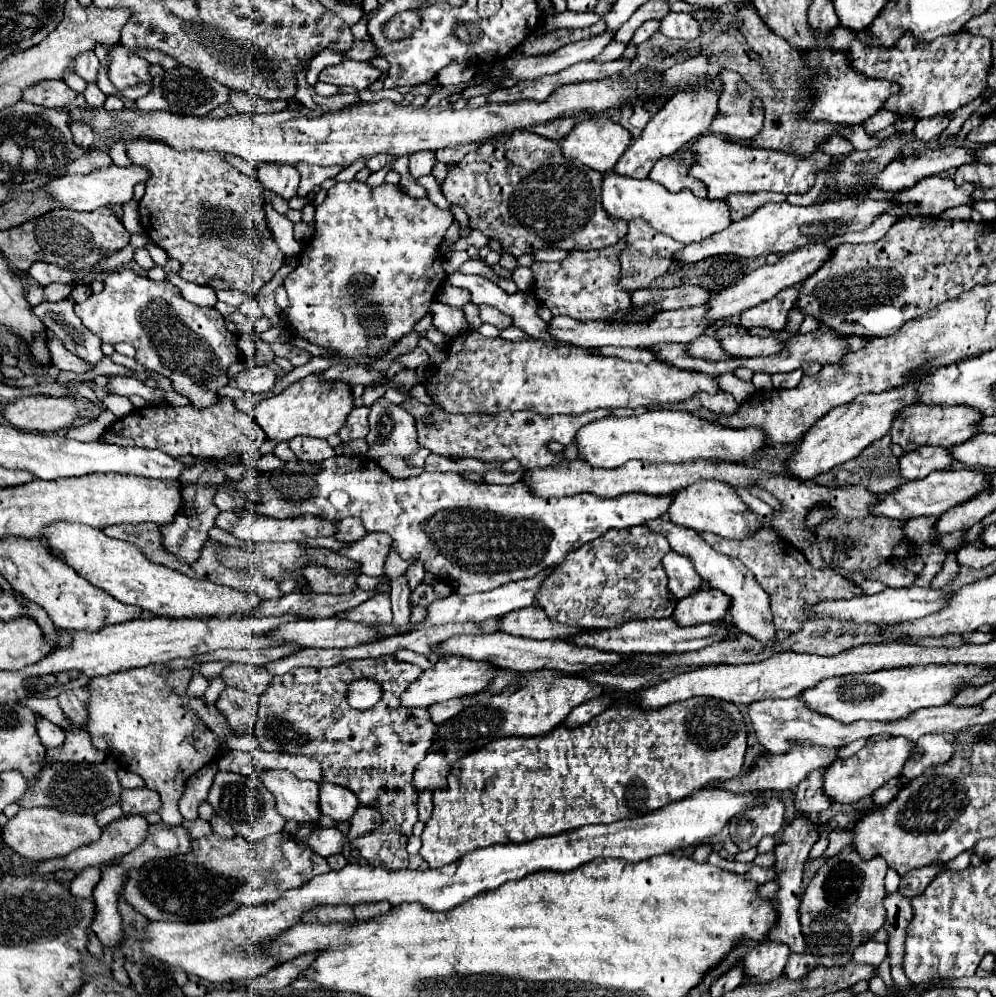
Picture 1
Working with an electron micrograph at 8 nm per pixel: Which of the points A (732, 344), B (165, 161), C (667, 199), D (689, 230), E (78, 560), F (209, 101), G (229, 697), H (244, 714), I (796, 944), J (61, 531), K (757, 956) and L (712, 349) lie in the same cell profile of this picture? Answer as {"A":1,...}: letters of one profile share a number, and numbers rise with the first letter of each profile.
{"A":1,"B":2,"C":3,"D":3,"E":4,"F":5,"G":6,"H":6,"I":7,"J":4,"K":8,"L":9}

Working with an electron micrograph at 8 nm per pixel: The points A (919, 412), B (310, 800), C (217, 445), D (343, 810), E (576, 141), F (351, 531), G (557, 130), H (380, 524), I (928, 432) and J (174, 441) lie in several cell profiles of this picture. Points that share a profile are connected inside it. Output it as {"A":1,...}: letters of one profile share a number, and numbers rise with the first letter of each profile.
{"A":1,"B":2,"C":3,"D":4,"E":5,"F":6,"G":7,"H":8,"I":1,"J":3}

